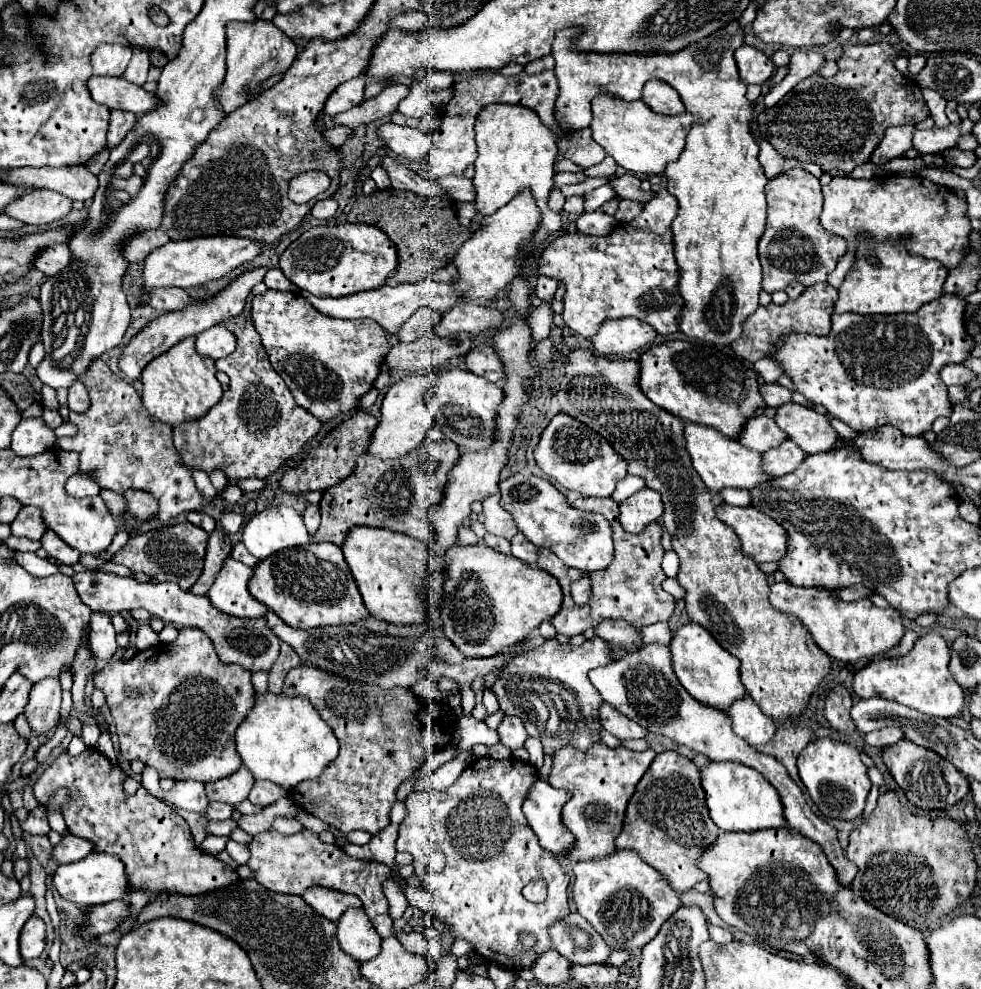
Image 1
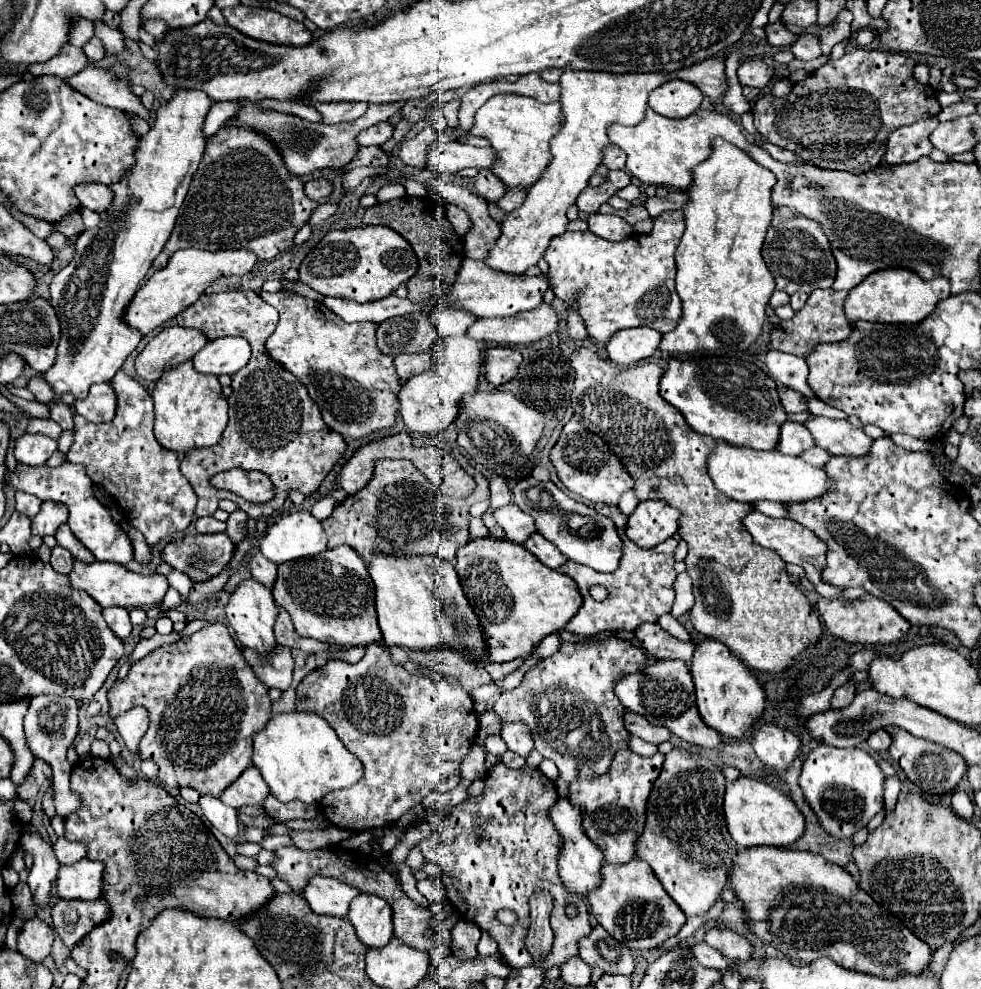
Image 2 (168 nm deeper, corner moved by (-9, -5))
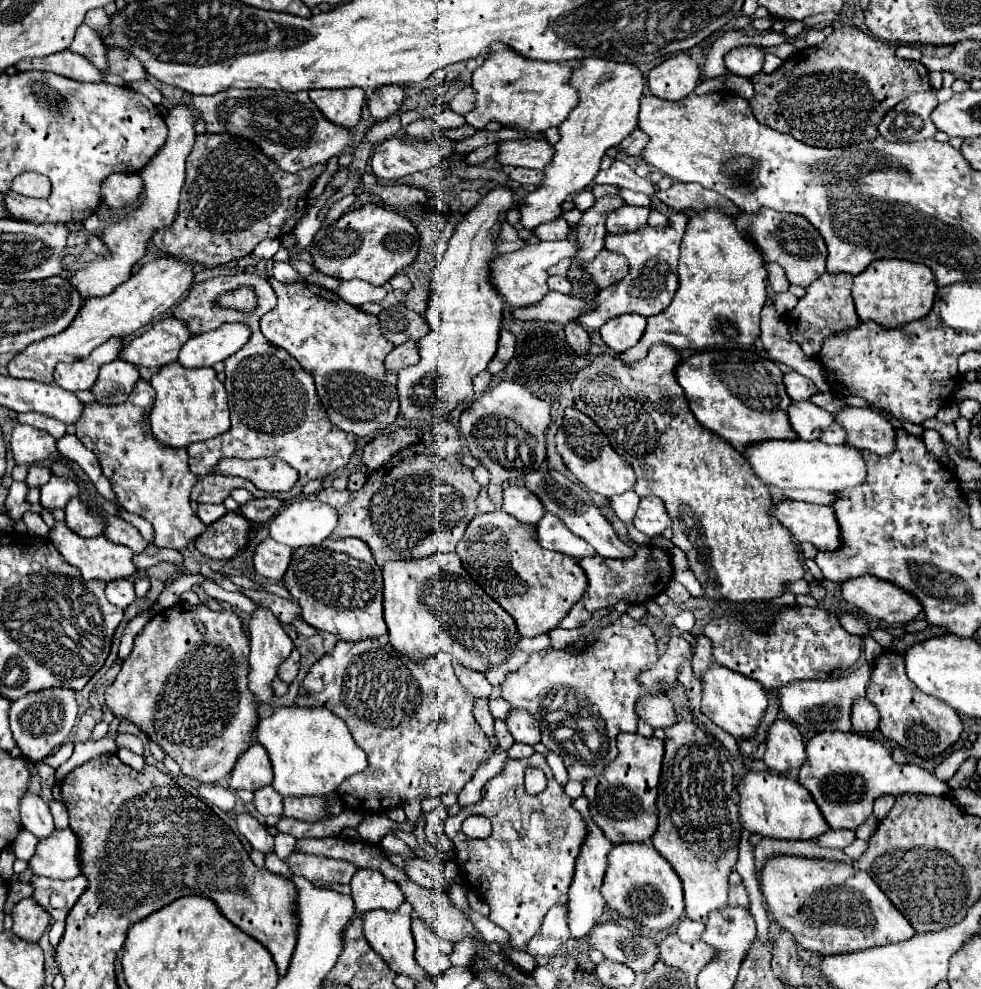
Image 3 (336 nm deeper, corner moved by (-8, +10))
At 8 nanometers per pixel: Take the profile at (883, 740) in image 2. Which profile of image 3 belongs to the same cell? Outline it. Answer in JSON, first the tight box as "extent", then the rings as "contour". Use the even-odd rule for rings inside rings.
{"extent":[851,699,879,735],"contour":[[[867,699],[865,701],[857,701],[853,705],[851,721],[853,721],[853,731],[855,733],[873,735],[879,729],[879,713]]]}

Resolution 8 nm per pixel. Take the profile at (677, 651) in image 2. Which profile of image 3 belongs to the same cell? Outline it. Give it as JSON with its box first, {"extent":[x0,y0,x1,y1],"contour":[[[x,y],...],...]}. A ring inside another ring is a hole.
{"extent":[693,635,713,677],"contour":[[[697,635],[693,647],[693,673],[699,677],[711,663],[713,663],[711,641],[705,635]]]}

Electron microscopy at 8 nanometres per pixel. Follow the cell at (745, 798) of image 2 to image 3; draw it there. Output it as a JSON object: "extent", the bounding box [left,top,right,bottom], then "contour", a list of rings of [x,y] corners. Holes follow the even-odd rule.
{"extent":[735,771,829,839],"contour":[[[747,771],[735,789],[739,793],[739,821],[749,833],[775,839],[813,839],[829,829],[813,797],[799,781],[769,771]]]}

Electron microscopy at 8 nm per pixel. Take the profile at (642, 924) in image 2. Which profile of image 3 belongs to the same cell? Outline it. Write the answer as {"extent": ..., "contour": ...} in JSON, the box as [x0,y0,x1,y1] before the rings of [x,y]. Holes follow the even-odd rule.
{"extent":[601,843,685,931],"contour":[[[621,843],[613,847],[601,893],[605,905],[613,913],[633,919],[651,931],[669,929],[685,913],[681,881],[673,867],[653,849],[651,843]]]}

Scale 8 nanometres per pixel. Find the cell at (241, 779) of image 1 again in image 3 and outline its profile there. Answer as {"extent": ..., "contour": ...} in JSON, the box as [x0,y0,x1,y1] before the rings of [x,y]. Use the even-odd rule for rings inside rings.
{"extent":[227,743,273,791],"contour":[[[253,743],[235,763],[227,785],[231,791],[247,789],[247,791],[257,791],[273,781],[273,771],[271,763],[267,757],[267,751],[259,745]]]}

